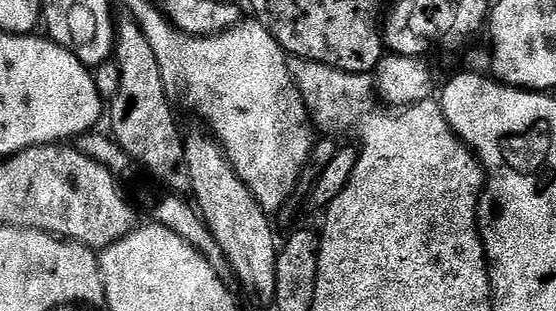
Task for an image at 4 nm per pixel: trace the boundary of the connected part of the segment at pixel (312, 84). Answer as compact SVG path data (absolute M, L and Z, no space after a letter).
M289 56L291 78L309 111L309 118L318 133L329 138L340 137L340 132L353 128L373 108L375 80L372 75L347 73L323 62Z

